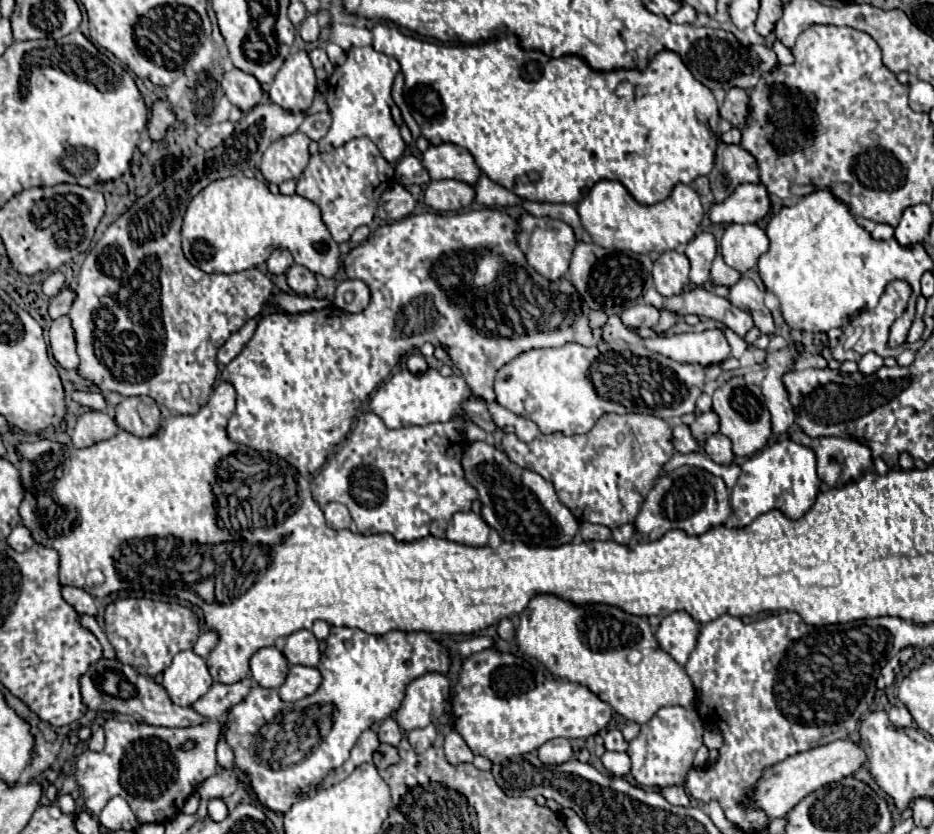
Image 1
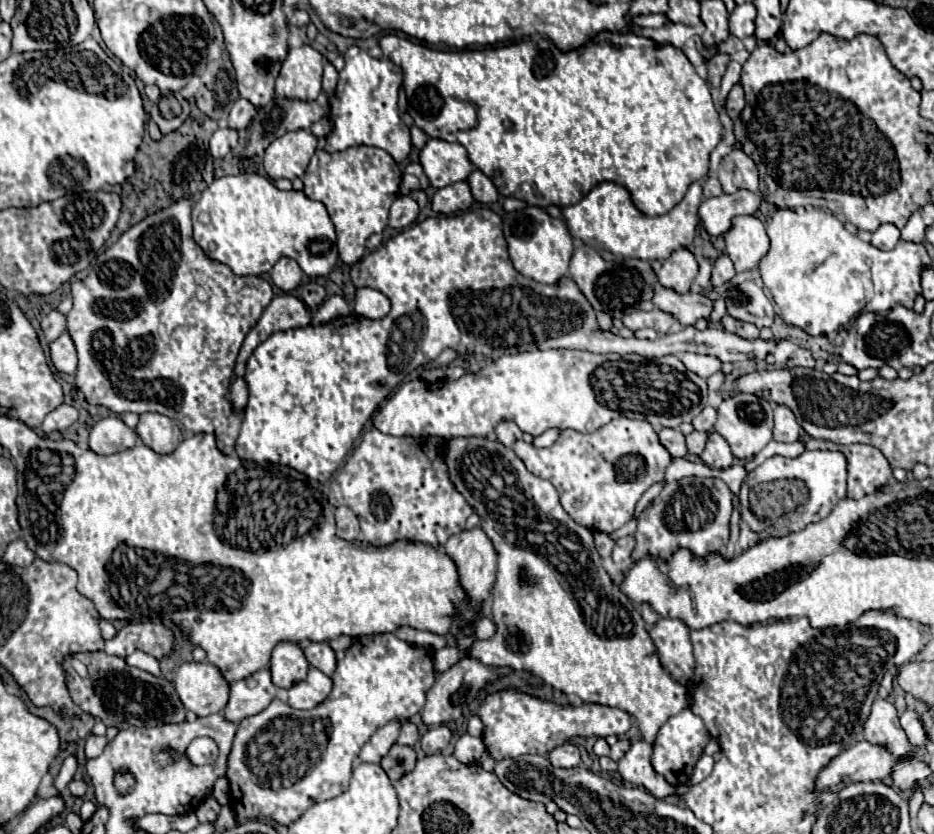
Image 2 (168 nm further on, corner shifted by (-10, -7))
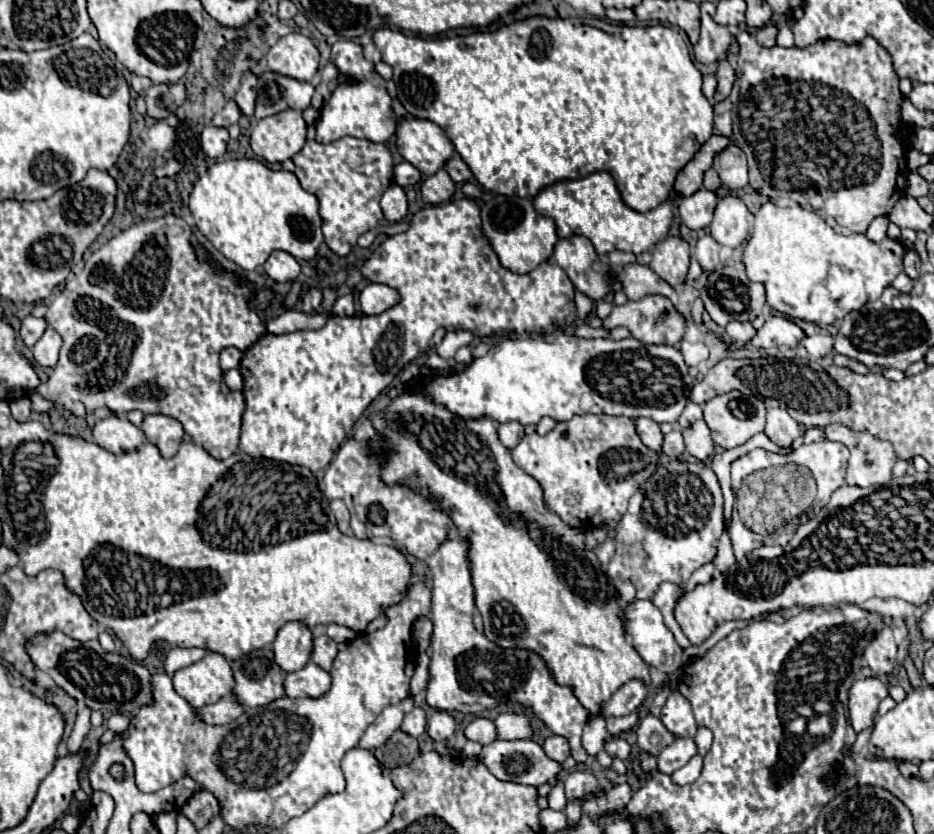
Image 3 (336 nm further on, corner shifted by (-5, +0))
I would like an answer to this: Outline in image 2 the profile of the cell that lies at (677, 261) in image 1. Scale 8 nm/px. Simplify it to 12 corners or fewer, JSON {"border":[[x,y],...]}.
{"border":[[687,249],[663,261],[659,283],[689,293],[697,261]]}

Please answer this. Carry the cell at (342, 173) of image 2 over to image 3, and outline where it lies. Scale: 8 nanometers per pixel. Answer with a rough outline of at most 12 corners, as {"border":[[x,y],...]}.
{"border":[[352,136],[308,140],[292,162],[346,256],[382,220],[394,160]]}

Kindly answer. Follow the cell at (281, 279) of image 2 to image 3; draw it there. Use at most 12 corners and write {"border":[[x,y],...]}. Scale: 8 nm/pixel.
{"border":[[276,250],[264,264],[274,282],[298,278],[300,264],[288,252]]}

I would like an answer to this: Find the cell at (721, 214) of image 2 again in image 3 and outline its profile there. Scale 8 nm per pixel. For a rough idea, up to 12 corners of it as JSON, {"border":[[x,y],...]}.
{"border":[[702,188],[676,202],[692,230],[712,222],[716,194]]}

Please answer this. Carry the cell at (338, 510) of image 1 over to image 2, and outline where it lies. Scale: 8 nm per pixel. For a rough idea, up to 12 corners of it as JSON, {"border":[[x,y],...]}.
{"border":[[347,507],[335,509],[337,535],[345,541],[359,537],[359,519]]}

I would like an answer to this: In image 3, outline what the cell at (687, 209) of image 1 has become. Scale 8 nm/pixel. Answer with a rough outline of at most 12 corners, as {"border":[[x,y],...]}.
{"border":[[612,176],[554,182],[532,198],[558,238],[586,236],[600,258],[668,236],[674,196],[644,214]]}

